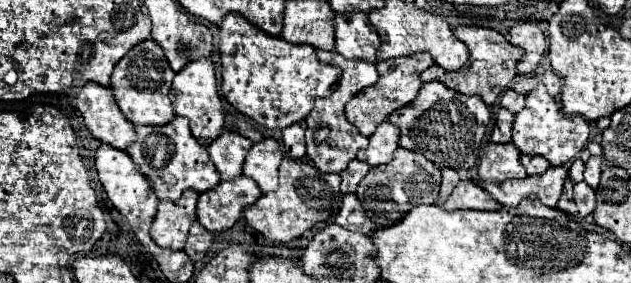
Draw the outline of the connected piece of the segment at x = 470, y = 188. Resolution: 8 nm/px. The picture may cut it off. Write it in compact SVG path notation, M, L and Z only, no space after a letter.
M461 181L451 197L445 203L447 211L457 209L473 209L473 211L497 211L501 207L499 201L495 201L487 191L477 187L473 181Z

